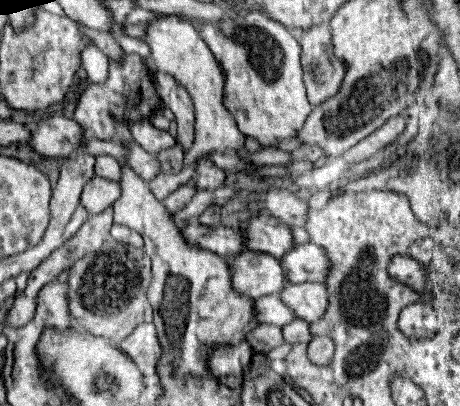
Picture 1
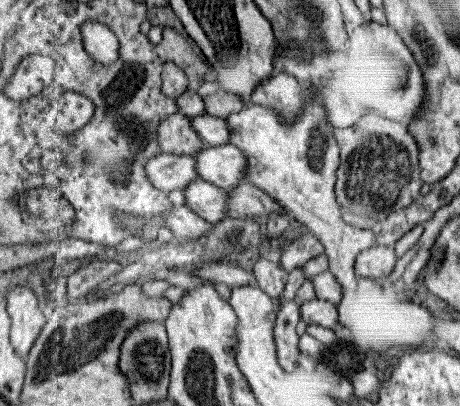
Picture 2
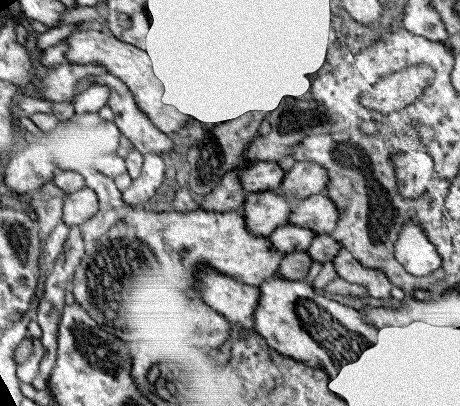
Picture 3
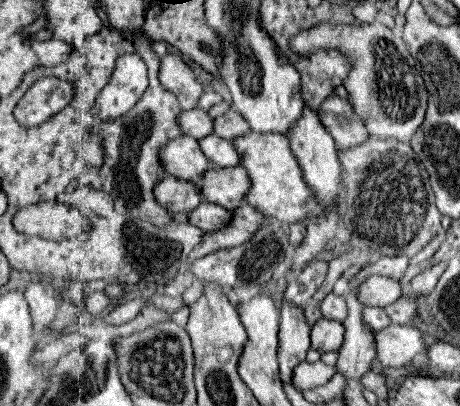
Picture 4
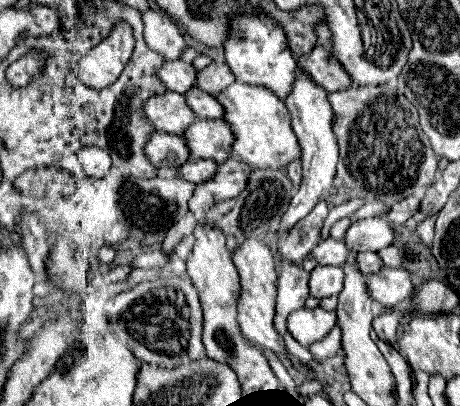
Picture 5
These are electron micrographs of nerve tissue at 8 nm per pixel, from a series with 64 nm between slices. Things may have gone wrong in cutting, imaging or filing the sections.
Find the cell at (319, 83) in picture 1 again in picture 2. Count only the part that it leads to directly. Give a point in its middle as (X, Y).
(145, 354)

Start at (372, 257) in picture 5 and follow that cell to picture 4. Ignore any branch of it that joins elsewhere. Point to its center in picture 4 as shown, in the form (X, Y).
(375, 317)

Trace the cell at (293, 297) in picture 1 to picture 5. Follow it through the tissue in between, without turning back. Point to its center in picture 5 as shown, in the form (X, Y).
(167, 112)

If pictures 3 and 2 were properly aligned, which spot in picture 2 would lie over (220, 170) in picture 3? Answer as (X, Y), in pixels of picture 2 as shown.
(228, 223)

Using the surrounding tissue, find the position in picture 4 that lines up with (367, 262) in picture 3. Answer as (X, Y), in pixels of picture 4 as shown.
(175, 92)

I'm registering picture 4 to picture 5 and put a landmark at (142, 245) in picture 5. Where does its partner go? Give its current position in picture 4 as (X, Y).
(139, 287)

